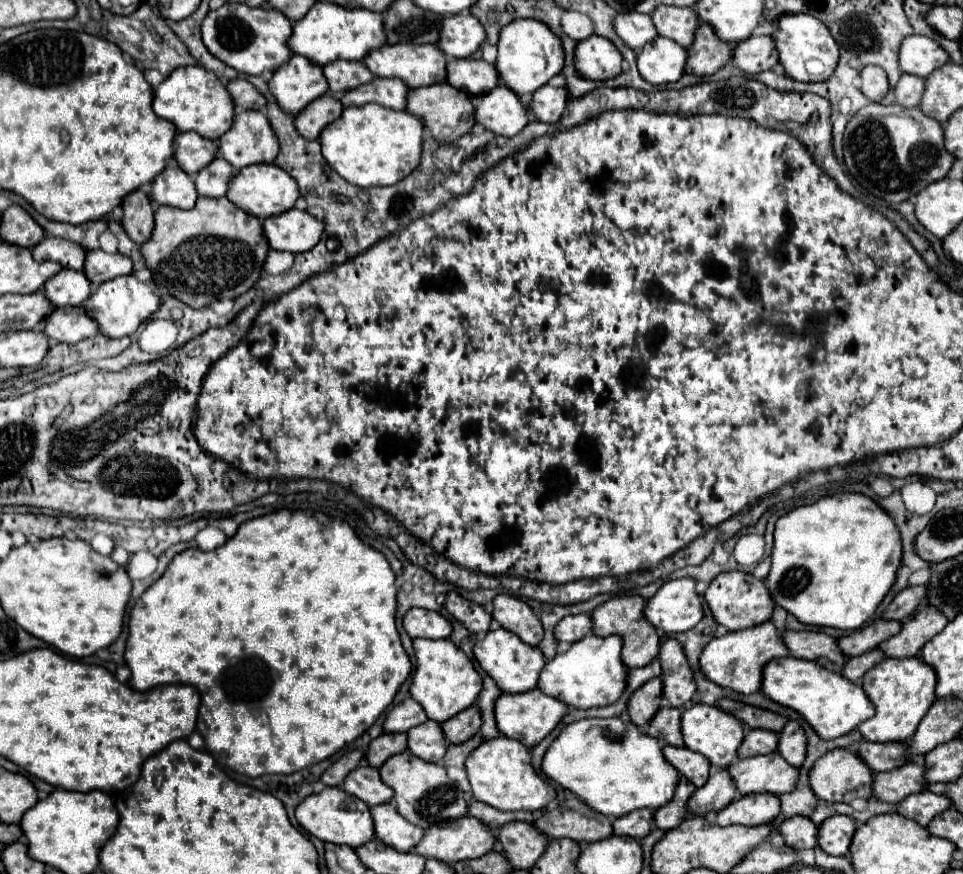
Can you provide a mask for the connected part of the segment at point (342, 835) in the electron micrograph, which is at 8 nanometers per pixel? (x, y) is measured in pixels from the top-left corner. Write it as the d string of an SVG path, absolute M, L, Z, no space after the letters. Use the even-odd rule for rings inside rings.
M324 788L318 794L310 794L296 808L298 824L322 842L346 844L358 848L374 838L374 822L370 820L370 808L356 796L342 792L340 788Z

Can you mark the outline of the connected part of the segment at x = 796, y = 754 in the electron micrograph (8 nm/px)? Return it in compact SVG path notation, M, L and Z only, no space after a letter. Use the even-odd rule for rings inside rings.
M786 722L782 732L778 734L778 748L776 752L790 764L800 766L806 758L806 736L798 722Z

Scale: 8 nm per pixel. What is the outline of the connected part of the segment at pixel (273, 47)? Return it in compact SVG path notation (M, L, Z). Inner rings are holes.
M226 2L218 10L210 10L202 24L204 46L224 64L252 76L276 72L292 56L288 38L292 36L292 20L274 8L252 8L240 2Z

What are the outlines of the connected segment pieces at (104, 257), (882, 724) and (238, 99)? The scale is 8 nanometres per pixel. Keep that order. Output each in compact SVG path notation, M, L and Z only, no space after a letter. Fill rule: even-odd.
M90 250L84 264L84 274L92 282L92 286L98 286L106 280L112 280L114 276L130 274L132 272L132 260L124 254L108 254L104 250Z
M884 658L864 674L862 690L876 708L876 714L858 726L862 738L868 742L906 742L934 704L934 670L920 658Z
M236 78L226 88L238 108L244 108L244 110L256 110L256 108L264 110L266 108L266 98L248 80ZM256 102L258 102L258 106L256 106Z

